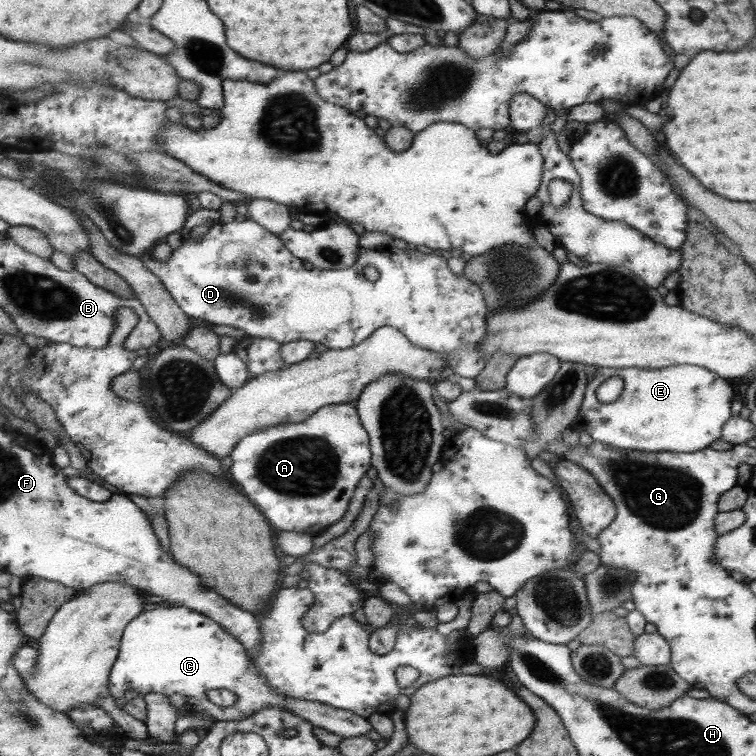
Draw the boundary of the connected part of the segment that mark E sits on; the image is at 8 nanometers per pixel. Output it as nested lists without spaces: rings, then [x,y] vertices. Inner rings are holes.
[[[692,364],[654,370],[599,367],[598,376],[587,383],[575,426],[590,434],[594,441],[604,443],[610,448],[630,448],[630,450],[648,450],[648,452],[660,452],[660,450],[697,452],[710,447],[712,442],[721,438],[722,427],[732,416],[730,406],[734,400],[734,392],[726,380],[706,368],[692,366]],[[612,376],[620,376],[624,380],[623,391],[618,400],[604,404],[596,398],[596,388]]]

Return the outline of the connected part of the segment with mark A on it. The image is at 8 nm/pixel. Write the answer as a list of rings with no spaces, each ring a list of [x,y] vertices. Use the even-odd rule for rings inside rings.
[[[344,403],[322,407],[304,422],[254,433],[238,443],[229,459],[233,460],[232,480],[244,488],[275,527],[286,532],[308,532],[316,537],[346,518],[358,485],[373,467],[373,450],[369,429],[363,424],[356,403]]]

